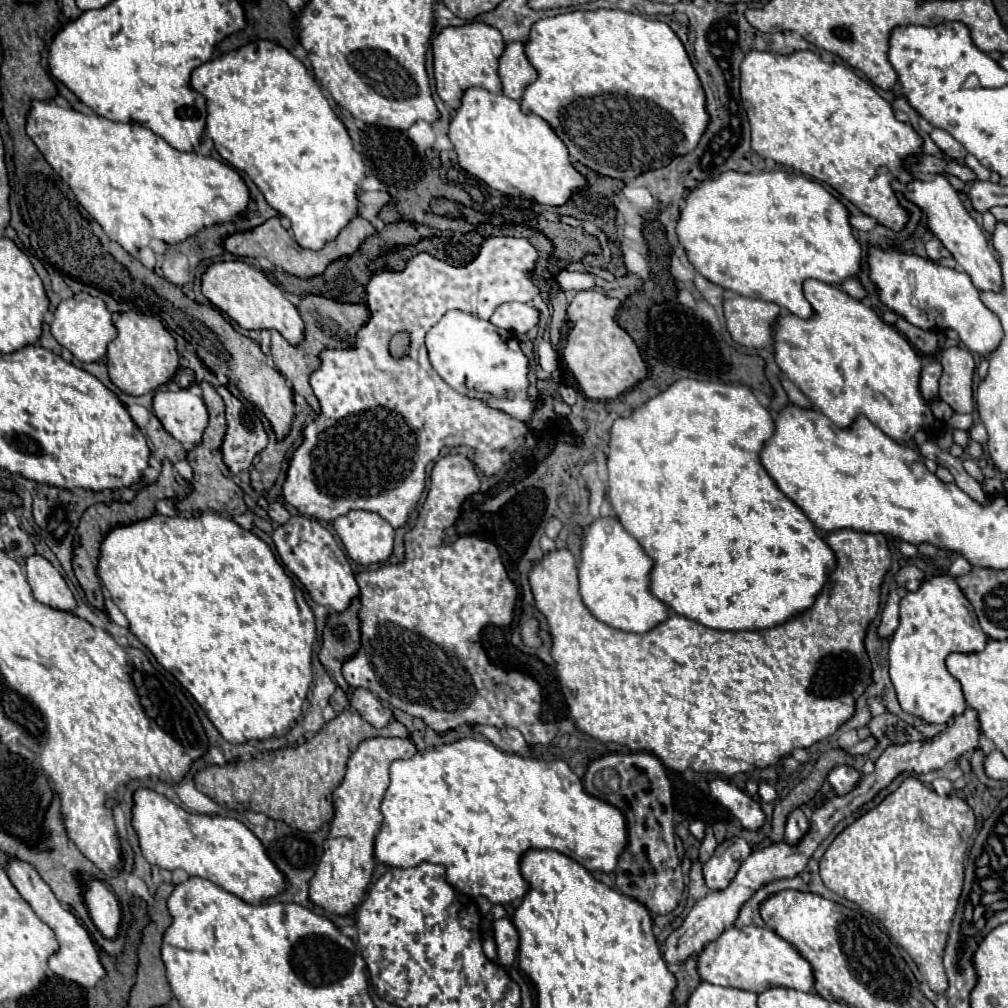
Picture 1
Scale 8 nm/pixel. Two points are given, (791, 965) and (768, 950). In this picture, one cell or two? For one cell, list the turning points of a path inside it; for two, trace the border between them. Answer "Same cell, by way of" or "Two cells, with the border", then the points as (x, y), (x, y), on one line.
Same cell, by way of (783, 958)

